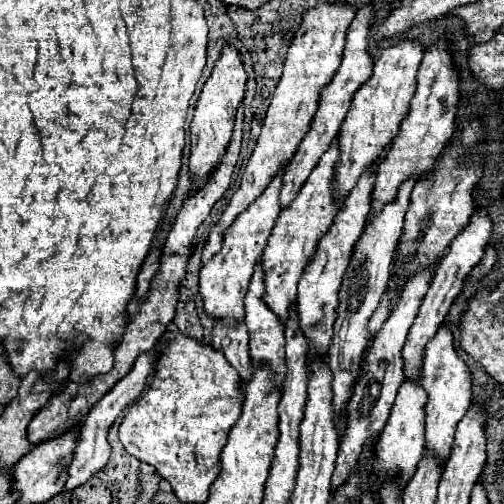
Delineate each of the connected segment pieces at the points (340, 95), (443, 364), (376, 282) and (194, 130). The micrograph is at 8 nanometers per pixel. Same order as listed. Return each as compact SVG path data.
M363 5L353 23L347 29L347 43L345 43L345 51L343 51L343 59L341 65L337 69L337 73L333 75L333 79L321 89L321 97L319 97L319 107L317 113L309 125L307 135L303 137L303 141L299 143L299 149L295 151L295 157L289 161L285 175L283 175L283 189L281 189L281 207L287 207L295 193L299 191L299 187L305 183L305 179L309 177L311 169L317 165L319 157L327 151L329 143L333 141L333 137L339 133L341 121L345 119L345 113L349 111L351 105L351 97L353 93L371 77L373 73L373 57L369 53L369 37L371 37L371 27L375 23L375 7L373 5Z
M447 323L439 327L435 337L427 343L425 357L423 357L423 387L427 391L427 405L425 405L425 445L433 449L441 459L447 459L451 453L455 427L467 413L471 403L471 369L469 365L457 355L453 347L453 333Z
M407 181L407 185L399 187L399 197L391 201L391 205L383 205L375 217L369 217L365 223L363 233L359 235L359 241L355 243L355 249L351 253L351 261L347 265L347 273L343 275L343 285L339 291L339 313L335 319L335 337L331 341L329 349L329 365L333 371L333 411L339 415L343 411L343 405L347 405L351 393L351 385L359 371L359 359L367 345L367 321L373 315L373 311L379 305L379 299L387 287L393 259L399 249L399 237L403 235L403 217L409 207L409 195L415 181Z
M225 43L219 59L215 61L211 77L205 81L205 85L201 89L199 101L195 105L193 121L189 125L189 135L191 135L189 169L193 173L195 183L203 183L207 179L207 175L213 171L213 167L219 163L219 159L223 157L225 147L227 147L231 133L233 133L237 105L241 103L241 99L245 95L245 83L247 83L247 73L243 67L241 53L237 47Z

